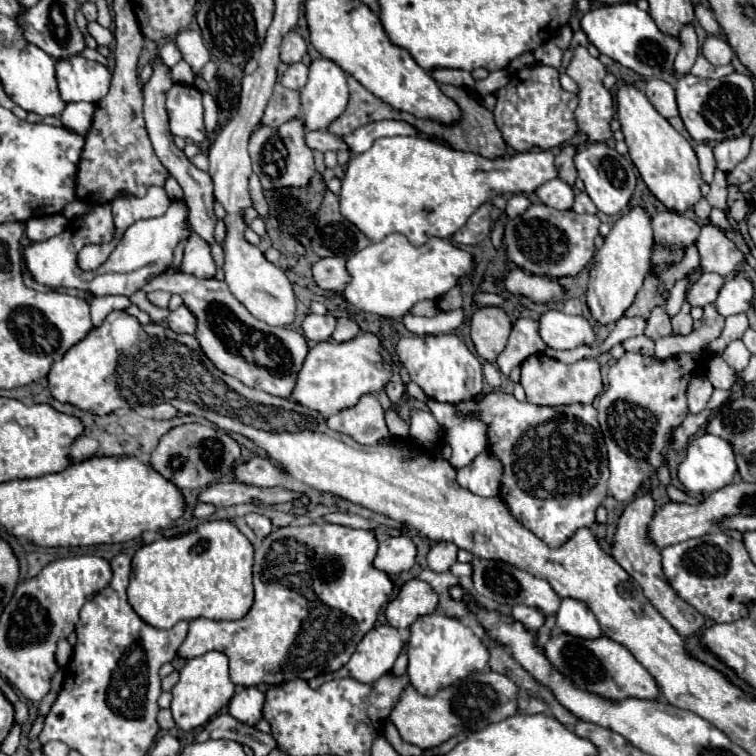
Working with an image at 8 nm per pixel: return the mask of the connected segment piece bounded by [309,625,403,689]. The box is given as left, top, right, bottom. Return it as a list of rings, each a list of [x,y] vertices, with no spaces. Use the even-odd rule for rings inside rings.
[[[391,625],[373,627],[361,639],[355,653],[351,655],[351,661],[343,669],[329,673],[329,675],[315,677],[309,681],[309,685],[313,689],[317,689],[321,683],[325,683],[329,679],[343,679],[343,677],[371,685],[379,677],[383,677],[391,671],[401,649],[403,649],[403,639],[397,629],[393,629]]]

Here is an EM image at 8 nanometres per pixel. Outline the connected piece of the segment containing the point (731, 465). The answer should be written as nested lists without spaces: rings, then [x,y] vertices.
[[[701,435],[697,439],[693,439],[687,447],[687,457],[683,459],[683,463],[679,465],[679,481],[691,491],[691,493],[713,493],[729,483],[735,481],[737,477],[737,463],[735,463],[735,453],[733,447],[729,445],[729,441],[717,437],[717,435]]]

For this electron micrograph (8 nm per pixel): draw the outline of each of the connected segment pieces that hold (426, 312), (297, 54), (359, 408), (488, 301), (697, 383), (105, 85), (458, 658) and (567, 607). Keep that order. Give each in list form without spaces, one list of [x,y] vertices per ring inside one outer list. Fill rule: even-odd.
[[[419,301],[413,309],[411,309],[411,313],[413,315],[423,315],[423,317],[433,317],[433,315],[437,315],[441,309],[437,307],[437,301]]]
[[[289,31],[283,41],[281,41],[281,53],[279,59],[287,65],[301,61],[301,57],[307,53],[307,43],[303,41],[303,37],[295,31]]]
[[[365,395],[357,405],[343,409],[327,419],[327,425],[339,433],[353,437],[361,445],[377,445],[389,441],[389,429],[383,419],[383,407],[377,395]]]
[[[483,293],[483,295],[477,295],[475,301],[477,301],[481,307],[485,307],[485,305],[503,305],[505,297],[499,295],[499,293]]]
[[[695,375],[693,383],[687,389],[687,399],[689,399],[689,413],[701,413],[713,393],[713,385],[705,375]]]
[[[73,57],[67,61],[57,61],[57,81],[61,99],[65,103],[71,101],[97,103],[109,91],[111,73],[105,65],[97,61]]]
[[[429,613],[425,617],[417,617],[417,621],[409,627],[411,637],[407,641],[407,675],[411,685],[421,695],[435,695],[439,689],[449,687],[453,681],[467,677],[471,671],[483,671],[489,661],[489,651],[481,643],[481,639],[459,619]]]
[[[565,597],[561,599],[561,607],[557,611],[557,627],[563,633],[583,637],[583,639],[597,639],[601,637],[601,627],[591,613],[591,609],[577,599]]]

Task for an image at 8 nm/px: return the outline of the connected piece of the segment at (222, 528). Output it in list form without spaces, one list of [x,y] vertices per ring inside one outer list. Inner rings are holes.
[[[207,521],[199,523],[195,531],[159,539],[143,545],[133,555],[131,581],[127,597],[135,613],[155,629],[171,629],[177,621],[193,621],[197,617],[233,621],[241,619],[253,605],[253,545],[231,521]]]

